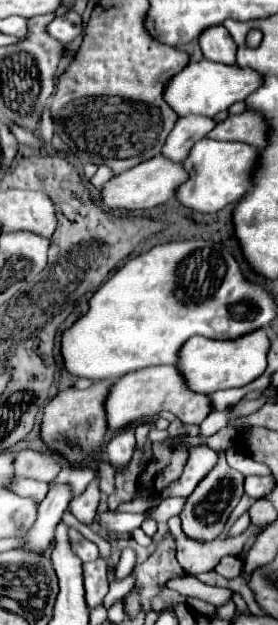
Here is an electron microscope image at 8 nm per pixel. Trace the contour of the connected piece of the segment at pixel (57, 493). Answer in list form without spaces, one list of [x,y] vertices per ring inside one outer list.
[[[56,486],[46,494],[46,498],[40,504],[36,522],[22,538],[22,540],[26,540],[20,546],[22,550],[44,554],[52,546],[52,540],[56,536],[56,526],[60,524],[60,518],[68,506],[68,500],[70,500],[68,486]]]

